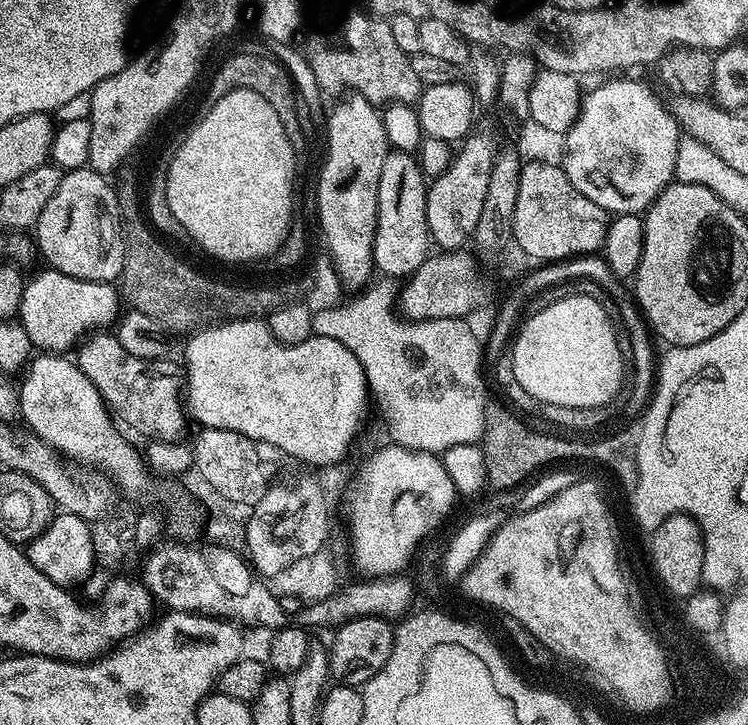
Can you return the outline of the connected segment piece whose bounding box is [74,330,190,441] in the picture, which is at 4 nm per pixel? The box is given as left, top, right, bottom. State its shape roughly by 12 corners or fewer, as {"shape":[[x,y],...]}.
{"shape":[[108,330],[76,365],[121,425],[183,441],[186,380],[171,359],[143,360]]}

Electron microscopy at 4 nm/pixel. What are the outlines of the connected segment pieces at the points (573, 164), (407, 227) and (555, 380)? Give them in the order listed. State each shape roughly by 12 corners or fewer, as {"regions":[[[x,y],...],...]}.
{"regions":[[[640,80],[583,97],[562,136],[574,187],[643,214],[673,183],[682,129]],[[389,151],[372,251],[381,277],[429,257],[428,187],[415,155]],[[563,298],[523,321],[510,368],[542,403],[619,394],[600,302]]]}

